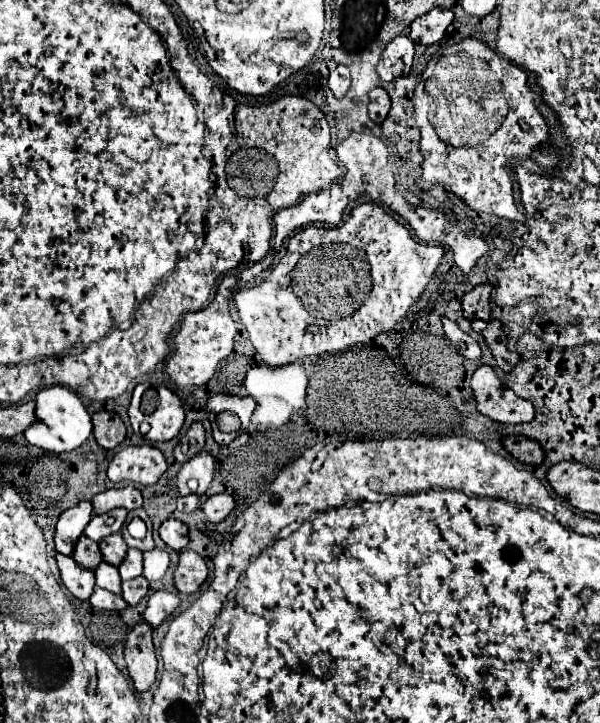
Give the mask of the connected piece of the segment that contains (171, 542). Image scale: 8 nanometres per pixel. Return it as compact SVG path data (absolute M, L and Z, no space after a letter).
M165 520L159 528L159 534L161 540L177 552L189 544L189 528L181 520Z

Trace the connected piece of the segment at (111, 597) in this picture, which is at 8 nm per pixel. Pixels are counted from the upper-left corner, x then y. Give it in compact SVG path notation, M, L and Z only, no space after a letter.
M95 588L89 602L91 602L91 606L95 606L99 610L125 610L129 606L121 596L113 594L113 592L107 592L103 588Z

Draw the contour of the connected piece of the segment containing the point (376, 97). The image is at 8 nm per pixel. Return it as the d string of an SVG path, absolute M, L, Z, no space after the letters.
M381 86L373 88L369 92L369 98L371 98L371 102L369 102L369 116L371 116L371 120L375 124L381 124L385 120L387 112L389 112L389 108L391 108L391 98Z

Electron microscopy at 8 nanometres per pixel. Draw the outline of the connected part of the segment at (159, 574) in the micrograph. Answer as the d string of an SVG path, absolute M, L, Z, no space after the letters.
M161 548L143 552L143 576L149 582L157 582L163 578L163 574L169 568L169 554Z

